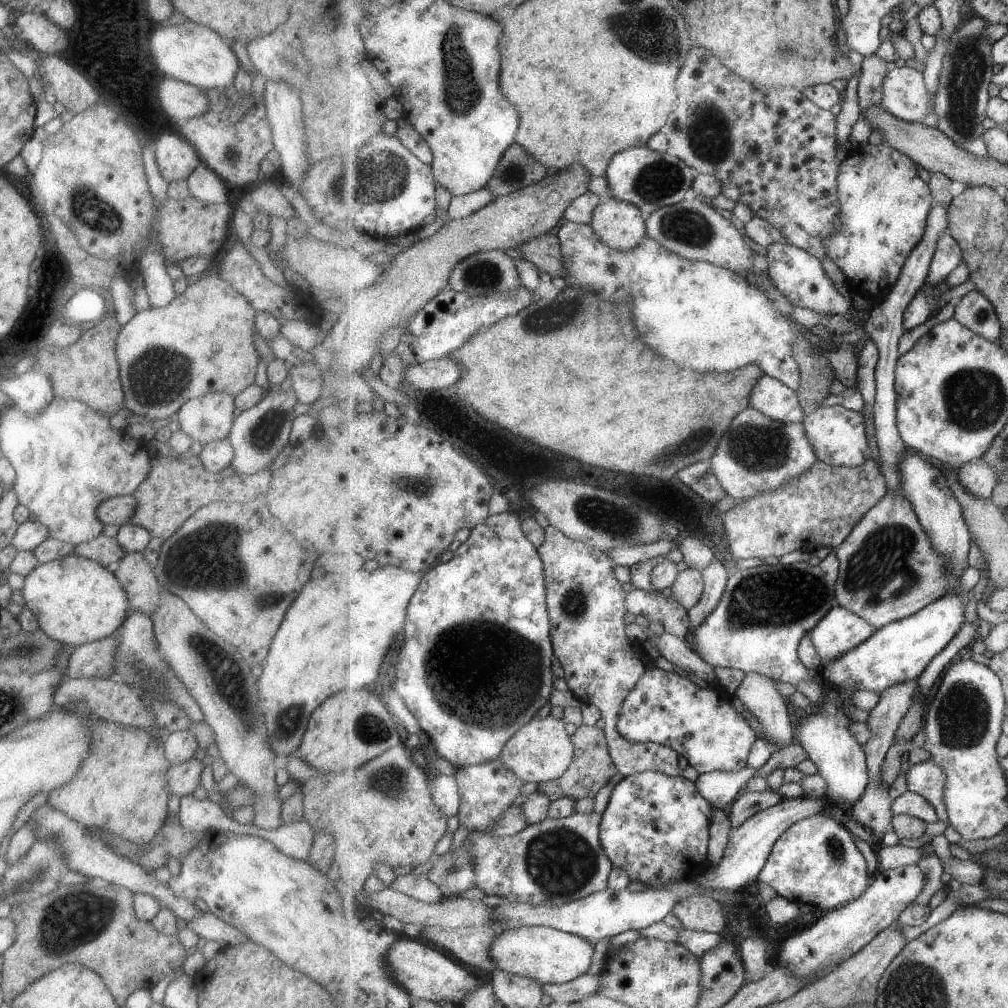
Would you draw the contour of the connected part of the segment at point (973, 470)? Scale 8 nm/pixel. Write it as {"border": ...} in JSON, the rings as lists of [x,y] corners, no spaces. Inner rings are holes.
{"border":[[[980,460],[962,464],[960,468],[961,470],[958,472],[959,482],[962,482],[973,496],[989,500],[995,486],[999,484],[997,472],[993,468],[989,468],[989,464],[983,464]]]}

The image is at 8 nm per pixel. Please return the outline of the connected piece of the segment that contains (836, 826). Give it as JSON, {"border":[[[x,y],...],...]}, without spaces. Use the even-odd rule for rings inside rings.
{"border":[[[826,814],[810,816],[786,830],[783,836],[775,842],[767,864],[757,879],[773,888],[777,894],[793,902],[809,904],[829,911],[855,902],[869,888],[869,870],[865,854],[855,844],[853,834],[844,825],[842,826]]]}

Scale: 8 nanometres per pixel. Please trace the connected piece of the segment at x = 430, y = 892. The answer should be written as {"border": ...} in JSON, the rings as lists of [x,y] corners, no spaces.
{"border":[[[408,873],[402,877],[396,877],[390,887],[429,904],[441,902],[445,897],[441,888],[431,882],[427,873]]]}

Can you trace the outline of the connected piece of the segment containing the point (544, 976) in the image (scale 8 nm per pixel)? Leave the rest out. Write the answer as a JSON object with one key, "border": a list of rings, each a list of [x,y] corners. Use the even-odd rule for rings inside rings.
{"border":[[[543,925],[505,930],[497,934],[491,948],[491,958],[497,962],[497,971],[526,976],[544,985],[566,983],[584,975],[593,964],[593,956],[595,945],[591,940]]]}

